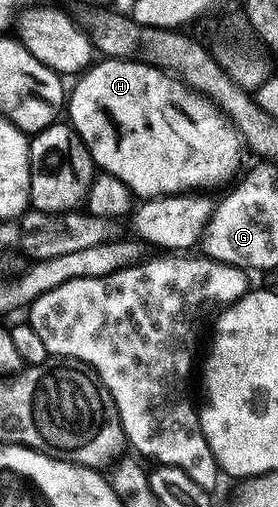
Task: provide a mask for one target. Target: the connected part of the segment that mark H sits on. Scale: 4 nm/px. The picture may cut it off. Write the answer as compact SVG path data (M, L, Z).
M100 59L79 74L77 81L80 82L73 89L71 86L66 97L67 120L83 139L97 170L122 179L137 198L212 191L208 189L227 186L227 181L241 172L240 160L246 154L246 146L236 126L210 98L196 93L177 77L141 61Z

